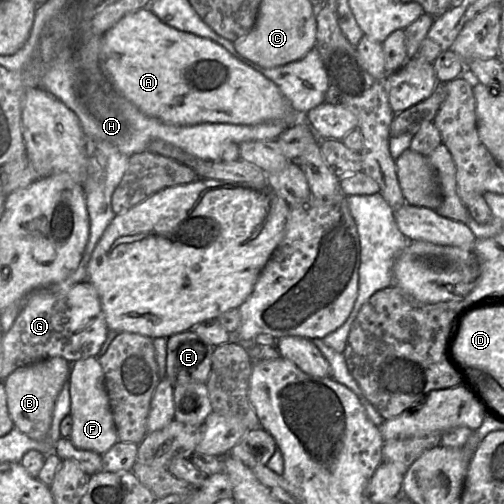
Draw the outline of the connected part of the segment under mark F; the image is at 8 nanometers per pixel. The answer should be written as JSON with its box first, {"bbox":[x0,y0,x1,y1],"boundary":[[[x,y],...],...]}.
{"bbox":[68,357,118,455],"boundary":[[[89,357],[72,363],[69,394],[72,431],[68,438],[79,449],[103,455],[118,442],[118,435],[109,406],[103,369],[97,357]]]}

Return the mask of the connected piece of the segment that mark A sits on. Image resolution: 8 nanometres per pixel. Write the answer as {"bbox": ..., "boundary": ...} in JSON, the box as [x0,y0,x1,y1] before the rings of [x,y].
{"bbox":[102,7,307,128],"boundary":[[[148,7],[141,8],[121,18],[114,26],[108,29],[102,36],[102,61],[103,67],[116,89],[130,102],[132,102],[141,112],[146,115],[160,119],[161,121],[179,126],[191,126],[204,123],[220,123],[234,125],[255,125],[268,121],[280,121],[287,128],[299,124],[307,123],[306,114],[295,110],[289,101],[283,96],[279,88],[261,73],[246,66],[235,59],[226,49],[217,43],[183,32],[163,23]]]}

